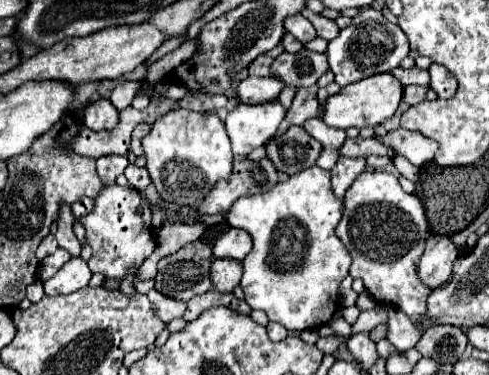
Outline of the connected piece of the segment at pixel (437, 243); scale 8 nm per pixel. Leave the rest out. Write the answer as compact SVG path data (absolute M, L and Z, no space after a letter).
M431 235L425 241L425 251L417 265L419 277L423 279L423 283L427 283L427 287L435 289L451 277L451 267L455 259L457 259L457 249L453 241L449 237Z

